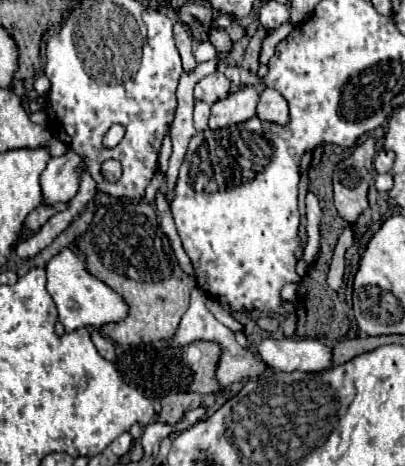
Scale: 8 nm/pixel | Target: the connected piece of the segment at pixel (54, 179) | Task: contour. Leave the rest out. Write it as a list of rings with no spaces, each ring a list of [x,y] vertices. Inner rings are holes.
[[[68,150],[60,158],[50,158],[48,166],[40,174],[42,202],[46,206],[54,206],[58,202],[68,202],[74,198],[80,182],[76,168],[84,168],[84,160],[74,150]]]

